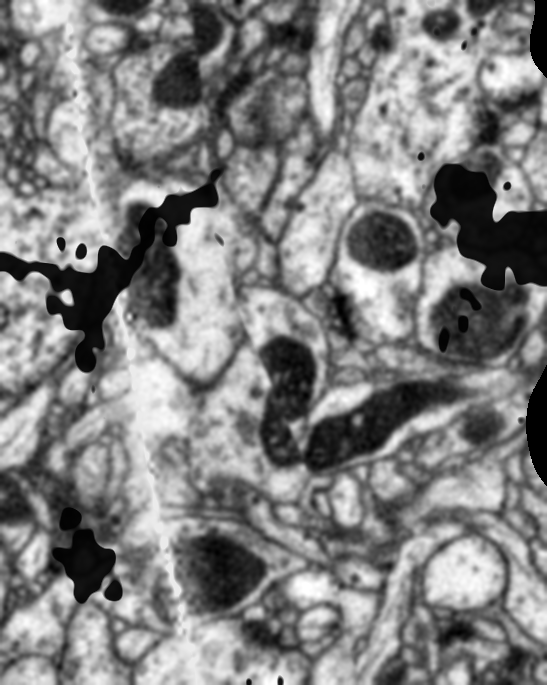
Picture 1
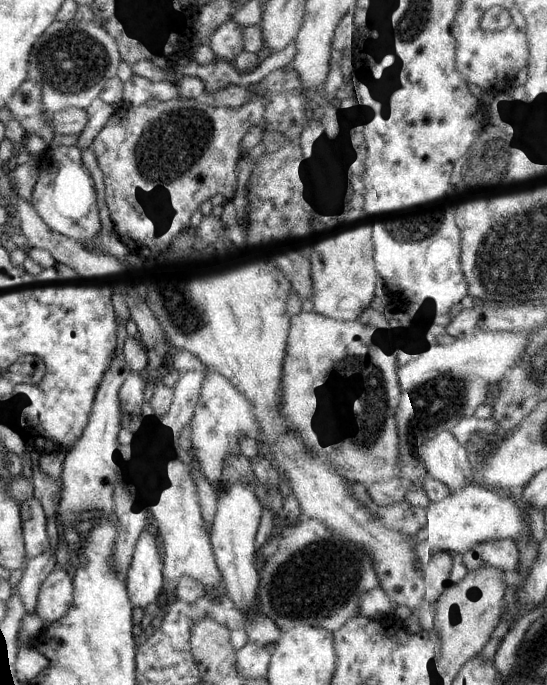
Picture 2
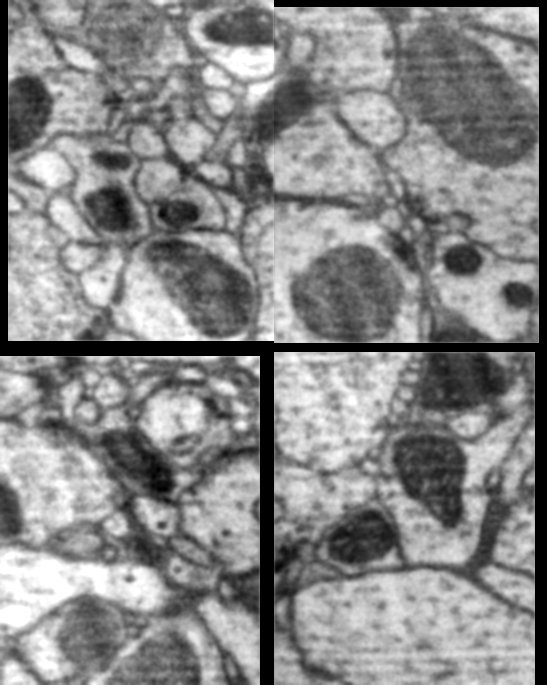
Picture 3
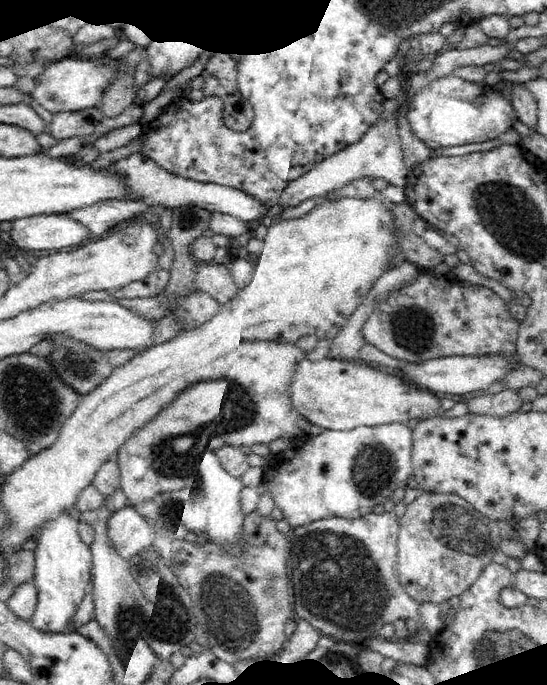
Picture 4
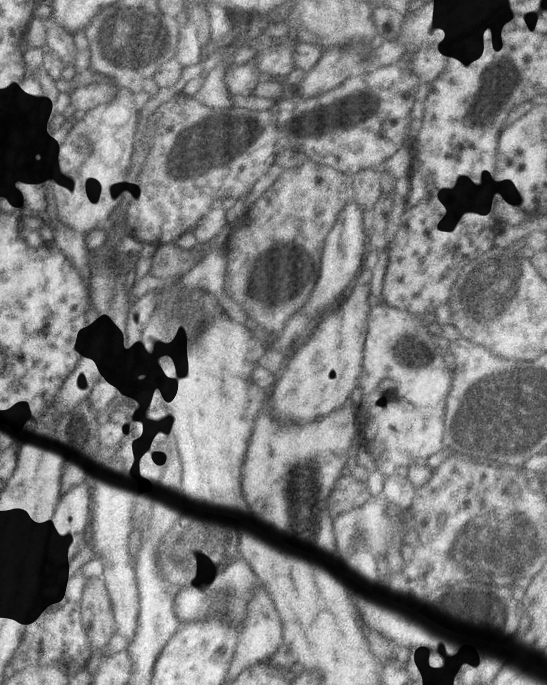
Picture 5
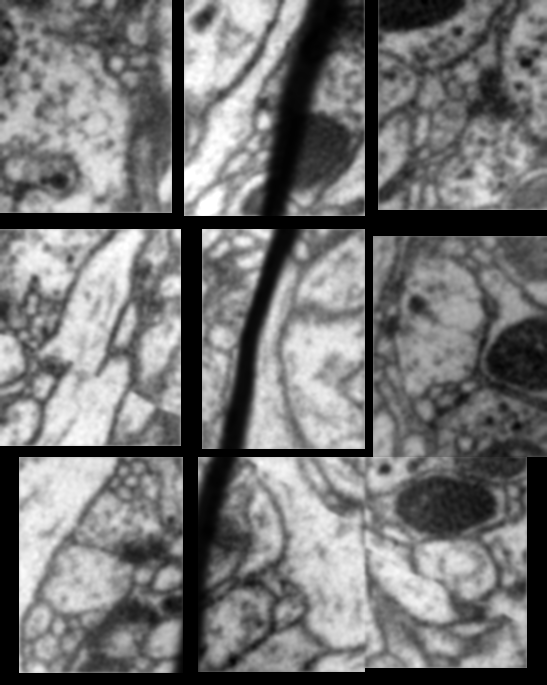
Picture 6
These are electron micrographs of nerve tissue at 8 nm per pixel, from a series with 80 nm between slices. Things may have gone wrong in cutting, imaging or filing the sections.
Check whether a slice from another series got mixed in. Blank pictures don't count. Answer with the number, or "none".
3

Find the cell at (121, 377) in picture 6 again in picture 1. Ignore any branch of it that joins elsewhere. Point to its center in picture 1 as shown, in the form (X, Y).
(34, 559)

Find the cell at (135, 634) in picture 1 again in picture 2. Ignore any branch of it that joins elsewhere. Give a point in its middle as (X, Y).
(252, 660)

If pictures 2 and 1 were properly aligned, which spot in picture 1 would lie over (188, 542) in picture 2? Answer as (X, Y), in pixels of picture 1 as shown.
(92, 522)

